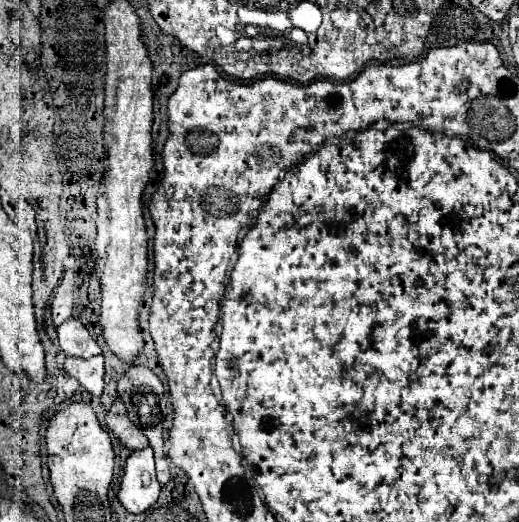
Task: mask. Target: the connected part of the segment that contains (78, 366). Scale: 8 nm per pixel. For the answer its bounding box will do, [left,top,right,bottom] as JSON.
[64,356,104,396]

